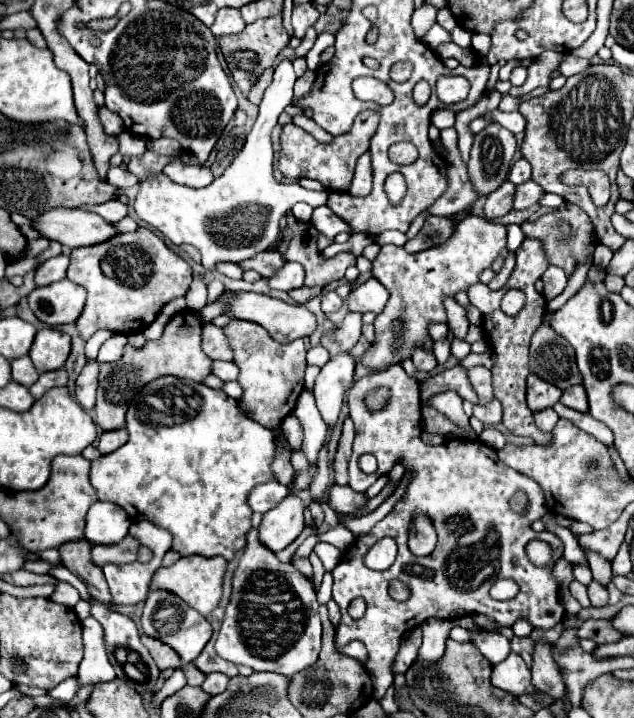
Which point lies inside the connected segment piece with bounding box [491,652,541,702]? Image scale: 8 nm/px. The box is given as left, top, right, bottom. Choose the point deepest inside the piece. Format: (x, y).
(512, 675)

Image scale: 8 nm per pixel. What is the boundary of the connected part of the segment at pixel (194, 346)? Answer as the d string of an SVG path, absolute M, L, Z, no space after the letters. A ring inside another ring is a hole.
M187 311L186 314L175 314L171 322L167 324L163 336L155 342L147 342L141 350L127 346L125 354L119 362L113 364L101 364L99 372L99 390L97 390L97 426L107 430L117 430L125 428L125 412L129 402L139 394L139 390L149 384L151 380L159 376L179 376L179 378L189 378L195 382L203 382L207 374L211 374L211 364L213 360L205 356L201 350L201 333L203 322L201 318L194 314L194 311Z

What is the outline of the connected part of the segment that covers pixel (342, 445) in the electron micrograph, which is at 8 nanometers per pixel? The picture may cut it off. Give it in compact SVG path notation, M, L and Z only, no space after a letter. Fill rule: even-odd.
M347 416L345 424L343 424L341 438L339 438L339 448L337 448L337 454L333 460L333 480L335 480L335 484L341 484L341 486L347 484L347 462L351 456L353 438L355 438L355 428L353 428L351 418Z

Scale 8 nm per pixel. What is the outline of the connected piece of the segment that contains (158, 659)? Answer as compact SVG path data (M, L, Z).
M141 634L141 640L145 644L145 648L151 652L155 664L159 666L159 670L167 670L167 668L179 668L181 666L181 660L179 656L175 654L175 650L171 650L167 644L163 644L161 640L155 640L147 634Z

